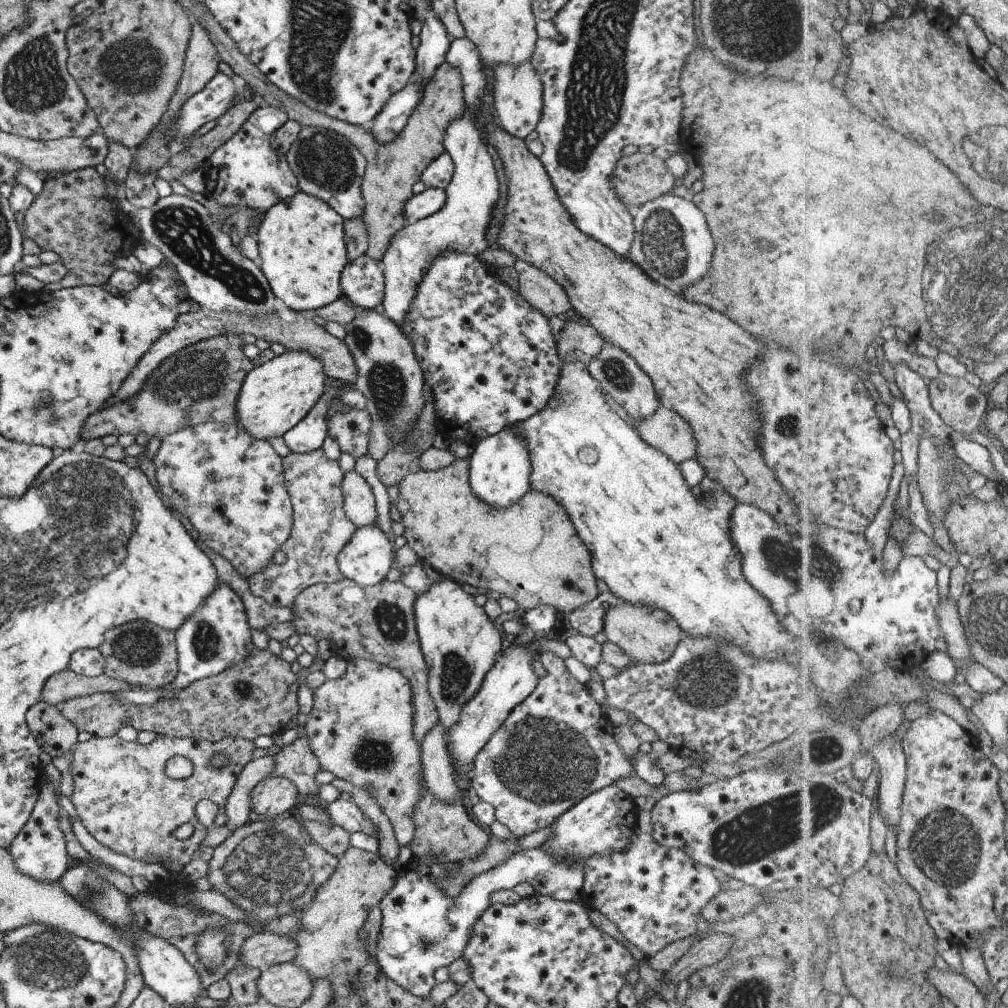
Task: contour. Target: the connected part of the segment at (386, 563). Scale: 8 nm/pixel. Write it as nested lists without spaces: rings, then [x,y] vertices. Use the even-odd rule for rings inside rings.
[[[377,522],[362,527],[356,527],[351,538],[339,551],[336,561],[340,578],[349,579],[360,587],[370,587],[377,584],[392,568],[394,550],[386,534],[378,527]]]

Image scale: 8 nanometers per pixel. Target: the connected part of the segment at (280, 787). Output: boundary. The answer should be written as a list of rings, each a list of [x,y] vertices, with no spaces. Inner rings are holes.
[[[272,775],[260,780],[250,796],[252,818],[269,818],[293,813],[298,804],[296,786],[285,777]]]

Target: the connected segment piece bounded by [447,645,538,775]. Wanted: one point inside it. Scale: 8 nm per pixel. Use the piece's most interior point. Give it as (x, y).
(510, 680)

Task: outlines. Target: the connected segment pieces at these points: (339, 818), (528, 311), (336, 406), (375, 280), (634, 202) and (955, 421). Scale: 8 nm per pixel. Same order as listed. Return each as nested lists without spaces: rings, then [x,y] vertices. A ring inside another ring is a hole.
[[[335,799],[328,803],[327,814],[333,824],[343,827],[349,834],[352,832],[376,833],[372,821],[357,808],[351,800]]]
[[[451,251],[439,253],[430,260],[430,265],[417,283],[416,291],[410,300],[409,308],[406,310],[404,321],[398,326],[405,338],[411,343],[415,358],[419,366],[423,368],[422,377],[430,390],[435,412],[435,423],[438,427],[437,433],[445,436],[452,443],[480,441],[485,437],[497,434],[501,429],[513,427],[522,420],[533,416],[537,411],[544,409],[554,394],[562,367],[561,359],[556,351],[556,343],[552,335],[550,322],[546,315],[533,308],[518,291],[514,291],[502,282],[495,284],[495,280],[489,280],[489,276],[491,276],[489,267],[479,260],[476,255]]]
[[[337,398],[327,405],[327,435],[334,438],[340,452],[347,452],[353,458],[359,458],[368,452],[369,415],[365,409],[355,410],[345,407]]]
[[[363,254],[350,260],[339,277],[341,296],[355,308],[371,310],[382,303],[384,278],[379,264]]]
[[[653,153],[621,156],[609,176],[614,193],[632,212],[644,202],[669,193],[678,180]]]
[[[940,374],[927,386],[931,406],[941,415],[945,426],[957,433],[968,435],[977,432],[992,407],[987,396],[964,377]]]

